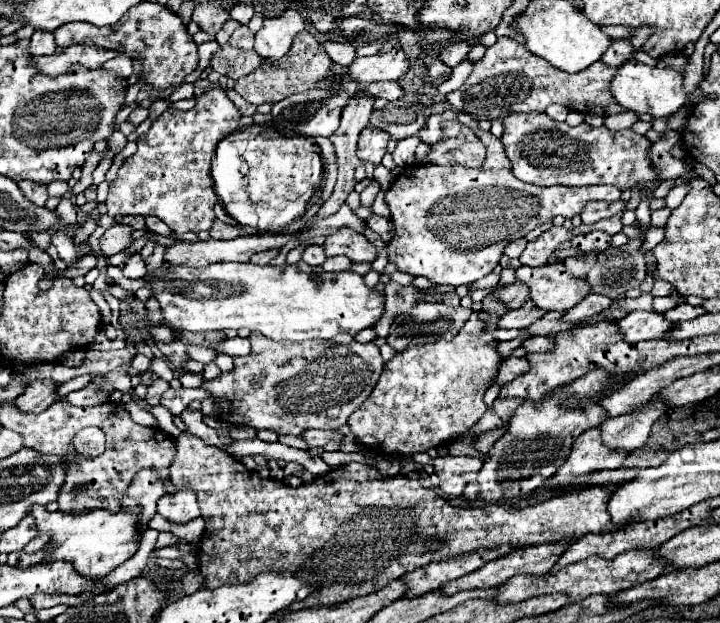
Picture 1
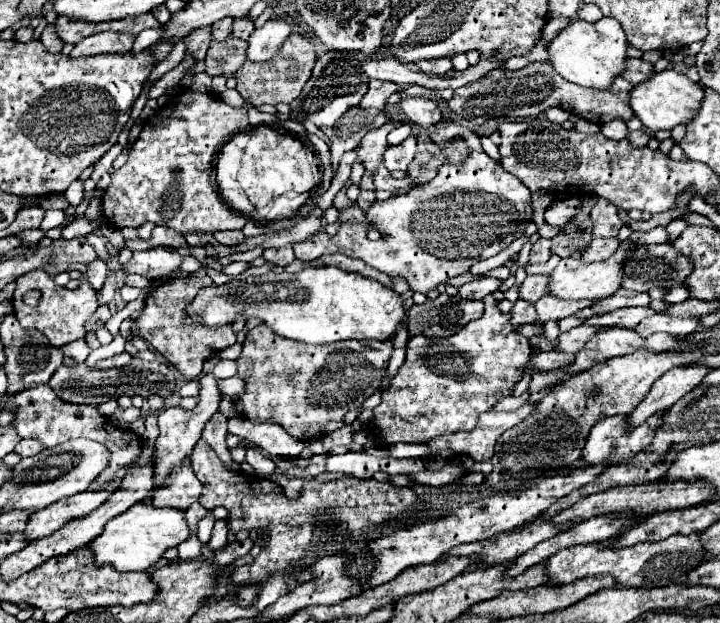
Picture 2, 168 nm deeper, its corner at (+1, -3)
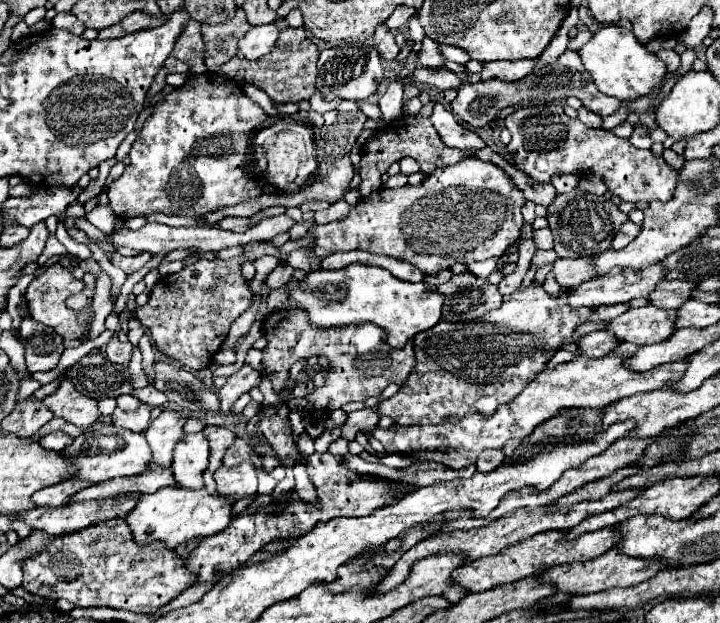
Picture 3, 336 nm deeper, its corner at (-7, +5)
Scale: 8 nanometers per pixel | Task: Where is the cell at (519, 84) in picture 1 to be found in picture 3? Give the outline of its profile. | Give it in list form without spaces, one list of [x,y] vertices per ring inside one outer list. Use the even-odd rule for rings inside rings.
[[[686,49],[681,54],[682,65],[678,69],[678,72],[674,74],[668,73],[664,79],[663,85],[656,88],[652,94],[646,96],[646,98],[640,98],[636,102],[620,102],[618,98],[610,98],[606,94],[602,94],[596,84],[592,82],[590,78],[590,72],[586,72],[586,68],[582,66],[582,60],[578,58],[578,52],[574,50],[566,50],[554,64],[550,66],[544,66],[540,72],[536,74],[528,74],[526,78],[522,80],[516,80],[516,82],[504,82],[504,80],[486,80],[486,82],[476,82],[476,84],[462,84],[458,88],[458,96],[456,100],[450,104],[452,106],[452,112],[456,116],[460,116],[462,122],[466,122],[468,126],[472,128],[484,128],[488,122],[494,120],[494,116],[504,110],[506,106],[512,106],[512,104],[518,104],[518,102],[542,102],[542,104],[550,104],[550,102],[556,102],[556,100],[564,100],[568,96],[576,96],[582,100],[584,108],[588,112],[594,112],[602,118],[614,114],[622,104],[630,106],[636,110],[636,114],[642,118],[642,124],[646,128],[652,130],[652,124],[656,124],[656,118],[654,118],[654,112],[648,110],[652,100],[659,95],[662,87],[668,82],[669,79],[676,77],[678,75],[685,74],[691,69],[691,66],[696,58],[695,53],[691,49]]]

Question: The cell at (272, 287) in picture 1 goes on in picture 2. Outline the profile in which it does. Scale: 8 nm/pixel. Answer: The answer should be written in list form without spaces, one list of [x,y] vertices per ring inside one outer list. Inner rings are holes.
[[[310,266],[304,268],[296,274],[288,272],[270,272],[266,276],[254,276],[254,278],[244,278],[244,280],[230,280],[228,284],[222,286],[210,286],[198,290],[198,298],[186,306],[186,314],[200,322],[206,328],[220,328],[234,324],[238,318],[250,320],[258,318],[266,326],[272,328],[274,334],[294,340],[294,342],[304,342],[304,344],[332,344],[338,340],[388,340],[396,334],[396,328],[400,322],[406,322],[404,314],[404,300],[400,294],[396,296],[394,290],[384,288],[380,282],[372,278],[364,278],[356,272],[344,272],[336,266]]]

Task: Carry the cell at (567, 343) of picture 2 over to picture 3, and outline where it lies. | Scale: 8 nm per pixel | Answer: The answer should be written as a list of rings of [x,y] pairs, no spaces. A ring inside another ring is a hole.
[[[656,306],[630,308],[626,314],[612,320],[608,330],[626,342],[646,346],[670,338],[676,330],[674,318],[676,314],[672,310],[662,310]]]

